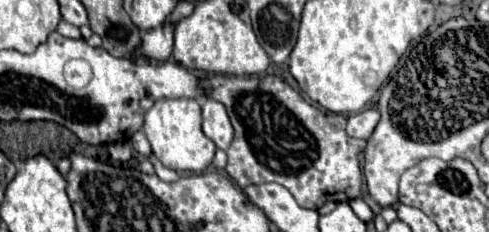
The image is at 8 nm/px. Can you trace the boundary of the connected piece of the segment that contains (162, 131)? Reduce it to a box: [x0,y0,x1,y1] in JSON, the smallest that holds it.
[144,98,216,172]

